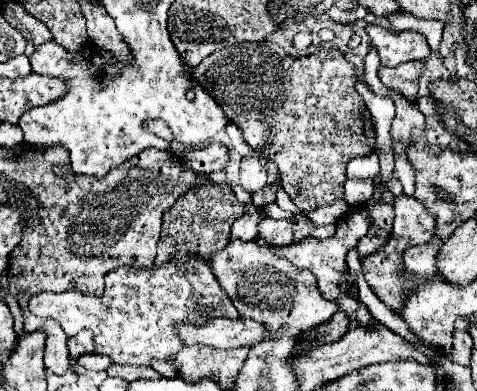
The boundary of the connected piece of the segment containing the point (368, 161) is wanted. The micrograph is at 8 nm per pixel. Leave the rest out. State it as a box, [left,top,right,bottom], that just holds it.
[346,153,378,177]

